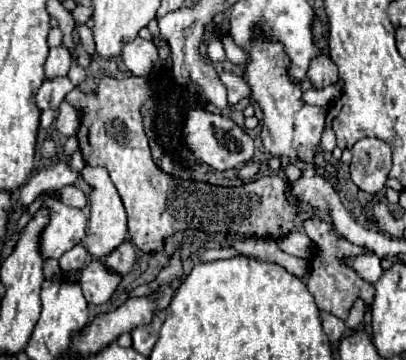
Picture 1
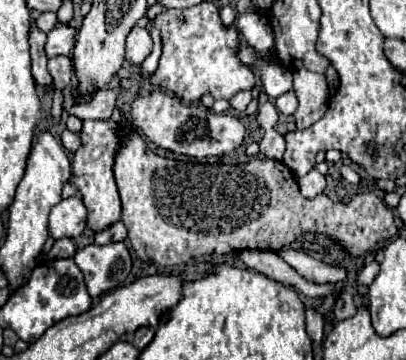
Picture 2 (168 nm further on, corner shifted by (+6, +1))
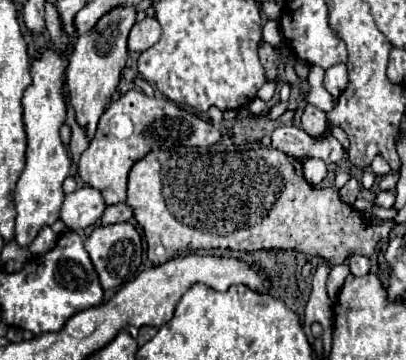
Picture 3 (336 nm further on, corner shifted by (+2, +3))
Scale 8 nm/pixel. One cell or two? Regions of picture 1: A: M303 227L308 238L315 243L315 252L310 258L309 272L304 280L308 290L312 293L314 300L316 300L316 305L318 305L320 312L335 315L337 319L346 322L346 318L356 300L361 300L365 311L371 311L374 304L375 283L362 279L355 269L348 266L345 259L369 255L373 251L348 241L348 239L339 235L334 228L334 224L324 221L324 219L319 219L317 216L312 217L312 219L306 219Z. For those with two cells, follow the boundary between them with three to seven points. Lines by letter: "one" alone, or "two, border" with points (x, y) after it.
A: one

